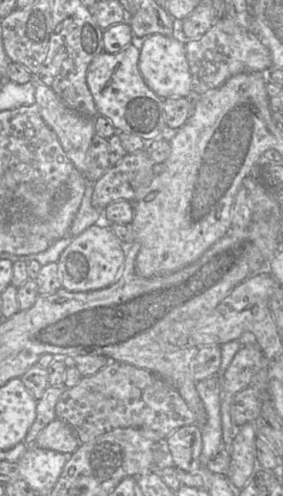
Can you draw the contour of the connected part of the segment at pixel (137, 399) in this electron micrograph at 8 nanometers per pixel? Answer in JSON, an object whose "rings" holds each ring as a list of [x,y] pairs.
{"rings":[[[110,361],[97,373],[82,377],[74,387],[65,388],[56,404],[55,412],[57,418],[72,427],[82,444],[115,428],[126,427],[151,430],[164,441],[174,430],[196,423],[195,414],[170,382],[150,370],[120,361]]]}

